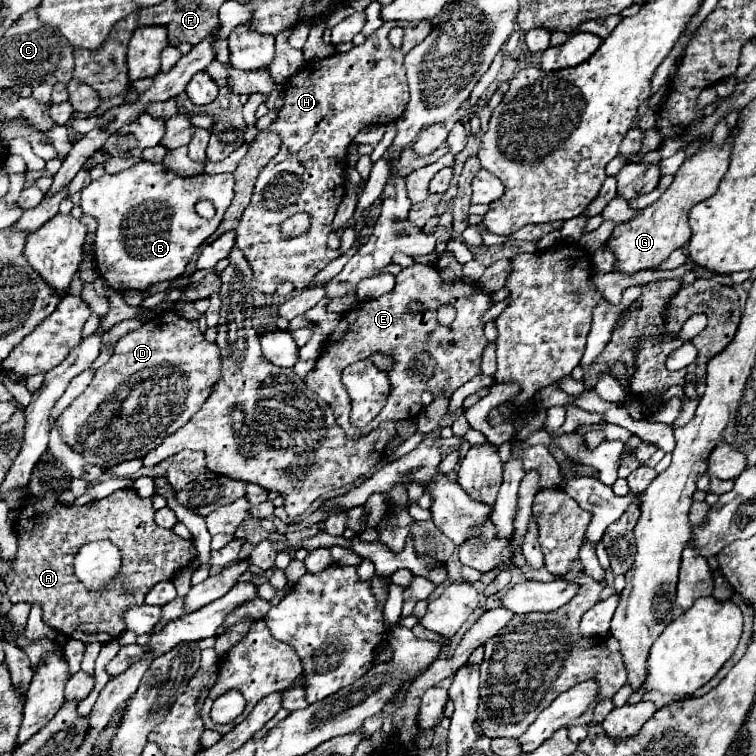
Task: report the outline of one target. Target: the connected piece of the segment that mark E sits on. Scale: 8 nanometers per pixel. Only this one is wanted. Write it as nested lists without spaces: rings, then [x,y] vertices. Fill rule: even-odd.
[[[413,265],[409,269],[403,269],[397,275],[397,285],[393,291],[381,295],[379,299],[361,301],[357,303],[357,307],[353,307],[347,315],[341,317],[339,325],[331,333],[327,349],[317,359],[313,371],[305,377],[305,383],[311,391],[315,391],[331,405],[337,425],[343,427],[343,431],[353,439],[367,435],[383,421],[401,421],[407,417],[415,417],[423,409],[421,393],[425,389],[429,389],[433,395],[453,395],[457,387],[479,375],[481,353],[487,345],[481,317],[491,305],[491,295],[483,293],[477,285],[471,287],[463,281],[457,281],[455,285],[443,283],[439,279],[437,267],[433,265]],[[411,301],[423,303],[423,319],[405,315],[405,307]],[[451,301],[455,301],[457,319],[449,327],[445,327],[437,321],[437,309],[443,303]],[[375,351],[381,351],[395,359],[395,367],[389,371],[391,393],[381,413],[367,427],[355,429],[349,423],[351,399],[343,383],[339,385],[341,371],[355,361],[367,359]]]

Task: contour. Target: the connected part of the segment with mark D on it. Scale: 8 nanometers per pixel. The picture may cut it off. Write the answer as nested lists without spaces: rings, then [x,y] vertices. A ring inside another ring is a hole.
[[[171,311],[161,313],[165,321],[149,319],[137,331],[127,333],[115,343],[111,359],[97,369],[91,385],[59,415],[57,429],[61,439],[87,463],[103,469],[127,459],[141,459],[147,451],[161,445],[165,437],[181,429],[205,403],[211,387],[221,375],[221,357],[215,343],[207,343],[195,321],[187,321]],[[123,405],[131,405],[127,411]]]

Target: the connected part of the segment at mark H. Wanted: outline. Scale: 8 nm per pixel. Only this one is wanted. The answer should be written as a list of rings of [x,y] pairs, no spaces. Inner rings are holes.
[[[431,20],[420,21],[385,21],[373,35],[367,37],[363,45],[353,47],[347,53],[335,53],[331,57],[307,63],[297,75],[293,75],[283,91],[285,91],[285,103],[273,121],[273,129],[281,135],[283,145],[277,157],[273,157],[267,167],[257,177],[255,191],[251,197],[251,203],[247,205],[245,213],[241,215],[241,223],[237,229],[237,247],[243,249],[245,257],[251,263],[253,269],[253,281],[251,287],[259,289],[261,293],[273,295],[277,285],[283,281],[289,281],[295,285],[295,289],[303,289],[311,285],[313,275],[321,271],[331,259],[339,257],[339,251],[331,251],[327,247],[327,235],[331,231],[331,223],[337,211],[337,205],[341,203],[345,195],[345,163],[347,163],[347,147],[353,141],[353,137],[367,125],[387,125],[397,121],[409,101],[409,87],[405,79],[403,69],[403,57],[409,53],[417,43],[421,43],[431,31]],[[393,27],[401,27],[405,31],[403,47],[393,49],[389,45],[389,31]],[[297,211],[305,211],[311,215],[311,229],[295,239],[281,239],[279,225],[291,217]]]

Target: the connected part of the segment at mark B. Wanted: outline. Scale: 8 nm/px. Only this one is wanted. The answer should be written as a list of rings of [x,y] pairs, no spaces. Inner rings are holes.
[[[141,161],[113,175],[105,173],[101,179],[91,181],[81,189],[79,207],[97,221],[93,247],[99,275],[115,291],[145,291],[155,283],[173,281],[183,275],[197,247],[215,233],[231,199],[233,173],[179,177],[161,163],[149,161]],[[199,199],[209,199],[215,205],[217,215],[213,219],[199,217],[195,211]]]

